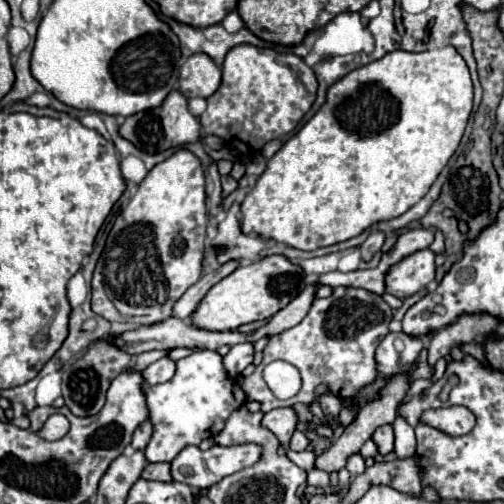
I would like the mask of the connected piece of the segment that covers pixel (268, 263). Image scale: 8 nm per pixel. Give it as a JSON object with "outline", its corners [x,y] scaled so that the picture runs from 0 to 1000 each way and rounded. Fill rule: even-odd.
{"outline":[[[530,508],[502,524],[482,524],[438,560],[431,560],[395,599],[379,627],[379,643],[399,655],[470,655],[478,643],[534,631],[565,611],[601,567],[601,536],[577,524],[565,508]]]}

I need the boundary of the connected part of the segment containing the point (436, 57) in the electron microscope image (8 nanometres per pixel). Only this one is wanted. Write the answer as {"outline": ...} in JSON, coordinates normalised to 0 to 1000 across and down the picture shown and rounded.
{"outline":[[[899,91],[863,95],[863,99],[847,99],[847,103],[831,103],[831,107],[784,99],[784,103],[764,107],[756,119],[744,119],[720,135],[692,143],[688,151],[681,151],[673,163],[665,163],[653,175],[649,202],[581,274],[573,274],[562,286],[562,294],[530,321],[530,333],[510,353],[510,365],[490,381],[486,397],[478,401],[478,421],[482,421],[478,452],[482,452],[482,460],[510,464],[518,472],[538,472],[538,476],[562,480],[562,484],[593,492],[593,496],[629,496],[637,488],[657,488],[657,484],[692,476],[692,472],[716,464],[724,452],[732,452],[744,440],[796,429],[800,421],[808,421],[815,409],[823,409],[851,381],[855,365],[863,361],[871,341],[883,333],[883,325],[891,321],[899,302],[907,298],[915,270],[923,262],[923,250],[927,250],[927,234],[935,226],[935,210],[938,210],[938,167],[931,155],[931,135]]]}

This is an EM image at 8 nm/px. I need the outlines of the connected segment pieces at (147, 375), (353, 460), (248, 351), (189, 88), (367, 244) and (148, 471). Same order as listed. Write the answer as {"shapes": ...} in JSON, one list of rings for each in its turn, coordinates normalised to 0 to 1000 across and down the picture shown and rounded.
{"shapes":[[[[319,710],[304,722],[296,722],[284,738],[280,738],[280,750],[284,750],[284,774],[292,774],[296,766],[308,766],[308,762],[319,762],[319,758],[331,758],[339,754],[347,742],[347,718],[335,714],[335,710]]],[[[704,897],[700,905],[692,905],[692,913],[688,913],[685,929],[696,937],[696,944],[708,944],[708,940],[716,940],[728,925],[724,925],[724,913],[716,909],[716,901],[712,901],[712,897]]],[[[478,679],[458,687],[454,702],[442,710],[446,734],[458,750],[470,750],[474,738],[482,738],[502,718],[502,679]]],[[[403,103],[375,111],[371,123],[359,131],[355,179],[375,194],[379,190],[415,194],[435,175],[435,167],[438,167],[438,139]]],[[[756,456],[736,460],[728,468],[728,476],[716,484],[716,508],[720,508],[720,516],[736,516],[740,504],[756,496],[760,480],[764,480],[764,460],[756,460]]],[[[319,917],[319,921],[292,921],[280,944],[284,944],[288,952],[319,952],[319,956],[339,956],[335,917]]]]}

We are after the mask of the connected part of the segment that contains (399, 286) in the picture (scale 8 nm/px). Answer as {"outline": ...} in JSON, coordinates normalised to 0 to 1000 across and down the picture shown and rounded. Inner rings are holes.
{"outline":[[[843,492],[827,496],[804,516],[792,516],[764,544],[768,579],[788,591],[812,591],[863,556],[863,504]]]}

